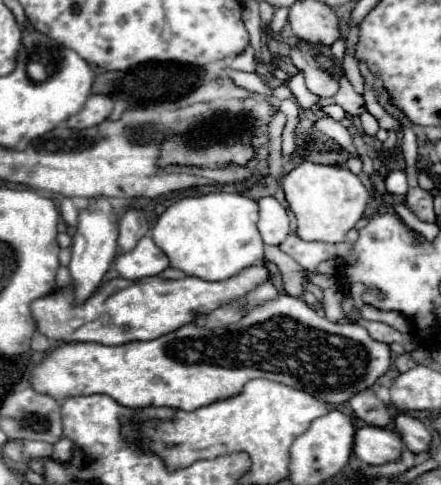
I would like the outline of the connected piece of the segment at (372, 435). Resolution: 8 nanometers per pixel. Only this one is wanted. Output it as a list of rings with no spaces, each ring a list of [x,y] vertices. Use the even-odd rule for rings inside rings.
[[[364,426],[354,436],[354,454],[366,464],[382,466],[388,462],[398,462],[406,450],[398,432],[388,428]]]

